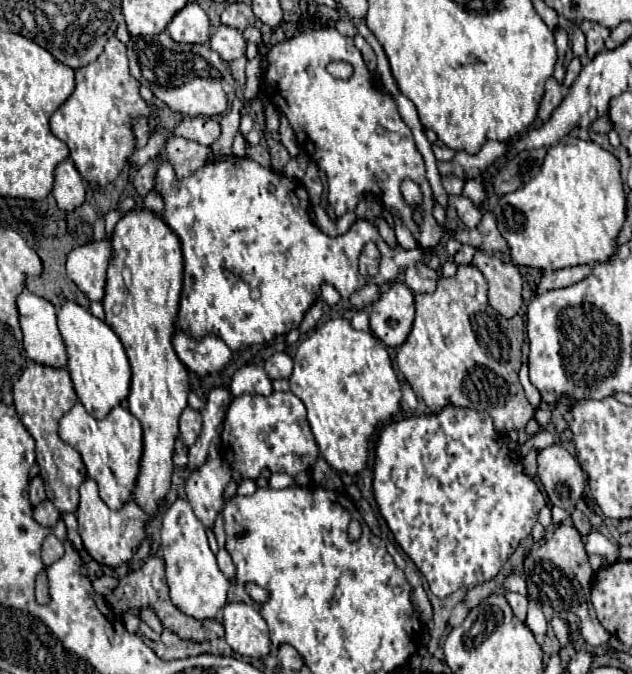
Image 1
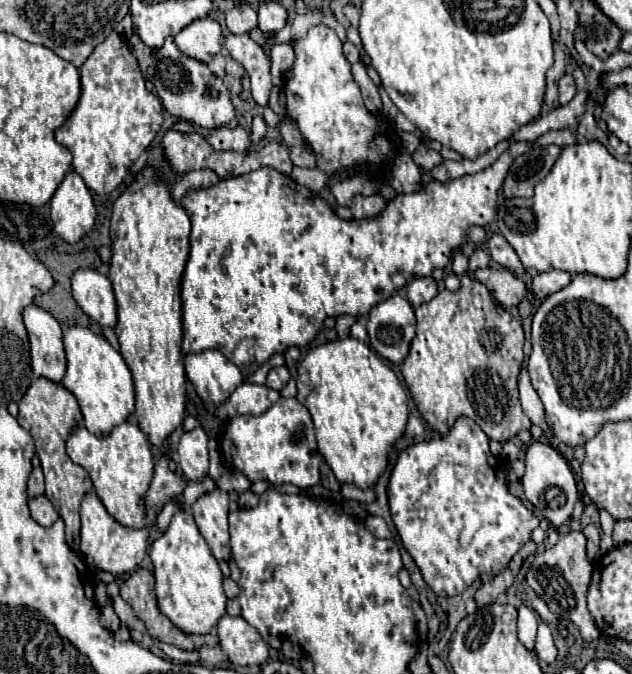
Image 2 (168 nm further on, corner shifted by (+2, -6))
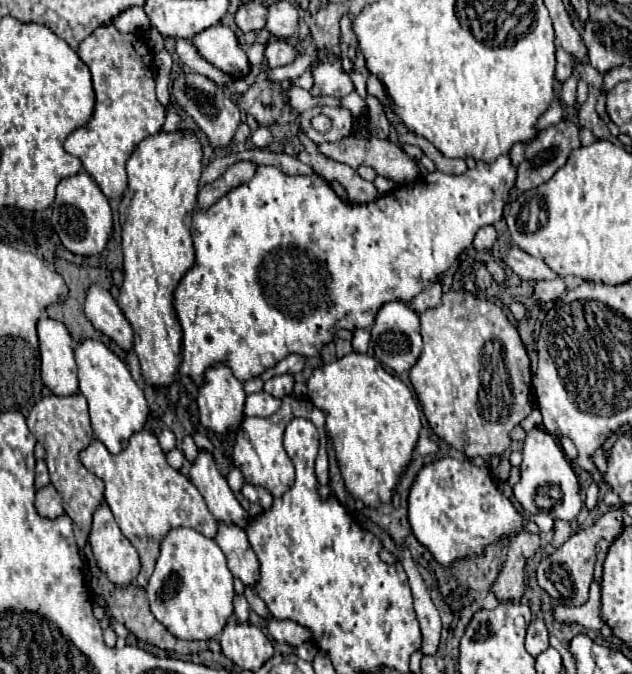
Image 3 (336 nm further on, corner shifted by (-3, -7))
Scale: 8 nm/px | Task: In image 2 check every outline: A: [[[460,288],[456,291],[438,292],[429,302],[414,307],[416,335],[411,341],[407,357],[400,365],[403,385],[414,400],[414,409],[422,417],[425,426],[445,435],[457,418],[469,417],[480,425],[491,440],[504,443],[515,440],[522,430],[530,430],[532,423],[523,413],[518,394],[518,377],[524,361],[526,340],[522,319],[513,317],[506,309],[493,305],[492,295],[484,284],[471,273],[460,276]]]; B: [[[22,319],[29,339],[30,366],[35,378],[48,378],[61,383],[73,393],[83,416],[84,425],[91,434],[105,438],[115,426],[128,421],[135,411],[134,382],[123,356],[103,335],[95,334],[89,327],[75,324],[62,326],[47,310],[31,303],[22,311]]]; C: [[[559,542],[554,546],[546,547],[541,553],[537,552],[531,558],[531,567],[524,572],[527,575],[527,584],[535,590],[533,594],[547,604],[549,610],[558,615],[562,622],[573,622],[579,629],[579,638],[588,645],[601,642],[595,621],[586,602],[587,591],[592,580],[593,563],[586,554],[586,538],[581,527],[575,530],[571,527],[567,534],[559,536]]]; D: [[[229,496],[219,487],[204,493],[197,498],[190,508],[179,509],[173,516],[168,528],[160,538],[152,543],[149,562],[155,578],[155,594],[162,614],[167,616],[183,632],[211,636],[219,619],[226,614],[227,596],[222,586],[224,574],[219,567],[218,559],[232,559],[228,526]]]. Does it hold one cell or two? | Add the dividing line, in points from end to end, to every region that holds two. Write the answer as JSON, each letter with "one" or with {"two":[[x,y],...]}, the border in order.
{"A":"one","B":{"two":[[63,326],[61,341],[65,352],[66,368],[61,382]]},"C":"one","D":{"two":[[189,508],[198,531],[208,545],[210,552],[217,559]]}}

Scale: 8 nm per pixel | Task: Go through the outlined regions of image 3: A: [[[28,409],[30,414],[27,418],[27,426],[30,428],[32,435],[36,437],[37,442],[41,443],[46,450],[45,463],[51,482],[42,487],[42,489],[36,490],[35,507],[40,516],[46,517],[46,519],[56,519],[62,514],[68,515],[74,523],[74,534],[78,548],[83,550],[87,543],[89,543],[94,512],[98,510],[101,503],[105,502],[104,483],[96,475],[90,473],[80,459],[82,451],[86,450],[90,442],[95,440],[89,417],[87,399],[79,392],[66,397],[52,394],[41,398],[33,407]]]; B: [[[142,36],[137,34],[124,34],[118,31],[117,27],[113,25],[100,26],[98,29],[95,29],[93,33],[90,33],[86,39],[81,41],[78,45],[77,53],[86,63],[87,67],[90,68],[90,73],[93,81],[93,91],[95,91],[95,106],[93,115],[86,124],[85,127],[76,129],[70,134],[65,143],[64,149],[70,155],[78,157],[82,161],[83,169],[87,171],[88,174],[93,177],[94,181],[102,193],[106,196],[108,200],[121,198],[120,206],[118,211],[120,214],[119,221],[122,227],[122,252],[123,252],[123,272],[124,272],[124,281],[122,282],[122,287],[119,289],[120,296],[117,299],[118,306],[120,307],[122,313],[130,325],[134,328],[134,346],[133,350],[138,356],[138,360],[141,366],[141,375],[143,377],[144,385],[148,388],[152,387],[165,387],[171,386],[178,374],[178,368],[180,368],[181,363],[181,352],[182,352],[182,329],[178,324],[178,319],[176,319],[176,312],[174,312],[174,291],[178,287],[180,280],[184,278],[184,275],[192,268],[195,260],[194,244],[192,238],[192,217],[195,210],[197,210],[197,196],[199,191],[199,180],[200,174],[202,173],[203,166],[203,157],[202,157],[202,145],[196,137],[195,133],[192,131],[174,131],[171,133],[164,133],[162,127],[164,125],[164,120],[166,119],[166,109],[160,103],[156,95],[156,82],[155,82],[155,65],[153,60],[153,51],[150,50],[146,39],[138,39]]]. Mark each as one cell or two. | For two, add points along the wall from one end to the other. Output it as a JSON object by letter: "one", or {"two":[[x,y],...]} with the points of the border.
{"A":{"two":[[50,484],[60,494],[61,504],[65,513]]},"B":{"two":[[160,130],[148,134],[133,149],[125,162],[126,188],[121,197]]}}

